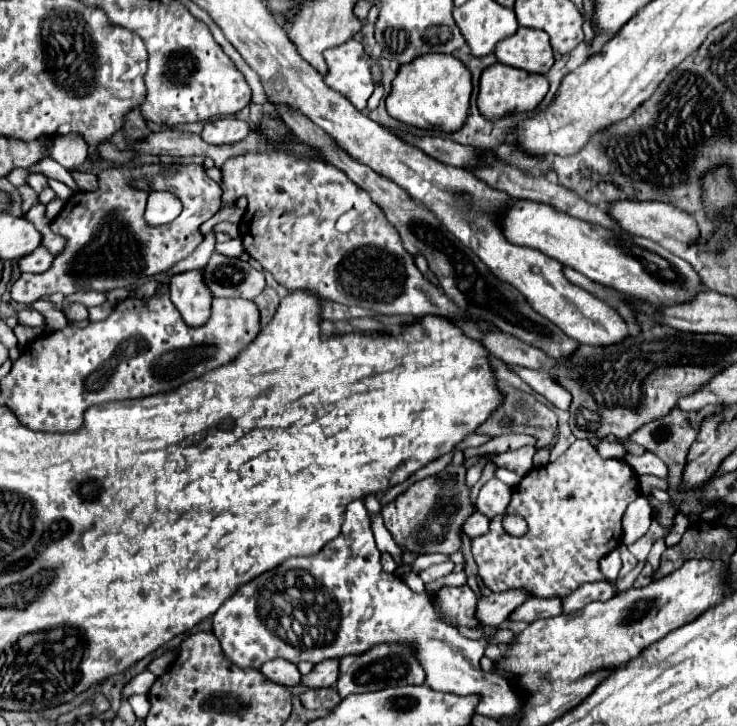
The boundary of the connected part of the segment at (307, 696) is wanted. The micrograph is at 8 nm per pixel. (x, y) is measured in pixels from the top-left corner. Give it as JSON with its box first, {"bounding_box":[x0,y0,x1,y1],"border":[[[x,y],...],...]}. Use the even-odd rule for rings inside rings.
{"bounding_box":[301,688,341,710],"border":[[[321,688],[321,690],[307,690],[301,694],[301,704],[309,710],[333,710],[341,702],[341,696],[335,688]]]}

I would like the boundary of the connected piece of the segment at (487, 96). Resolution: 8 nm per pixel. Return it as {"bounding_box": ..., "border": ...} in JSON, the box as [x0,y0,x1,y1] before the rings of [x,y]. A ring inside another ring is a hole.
{"bounding_box":[477,64,547,120],"border":[[[493,64],[489,68],[483,70],[481,80],[479,80],[479,94],[477,94],[477,108],[483,114],[485,120],[499,120],[507,114],[527,114],[533,112],[537,108],[537,104],[543,100],[543,96],[547,94],[547,78],[541,74],[529,74],[525,70],[519,68],[511,68],[505,64]]]}

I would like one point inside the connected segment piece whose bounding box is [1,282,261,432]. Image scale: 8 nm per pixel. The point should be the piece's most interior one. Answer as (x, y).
(143, 348)

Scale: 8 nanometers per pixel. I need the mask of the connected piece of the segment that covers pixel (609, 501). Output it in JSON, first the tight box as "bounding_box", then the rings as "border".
{"bounding_box":[473,440,640,598],"border":[[[577,440],[555,462],[533,468],[519,486],[513,488],[511,504],[505,514],[519,514],[527,520],[529,530],[521,538],[513,538],[503,530],[501,514],[491,518],[487,534],[473,538],[473,558],[479,566],[479,576],[493,592],[509,588],[527,588],[533,596],[553,598],[567,596],[585,582],[605,580],[599,572],[599,560],[621,544],[621,516],[625,508],[640,496],[639,478],[625,460],[603,460],[589,440]]]}

